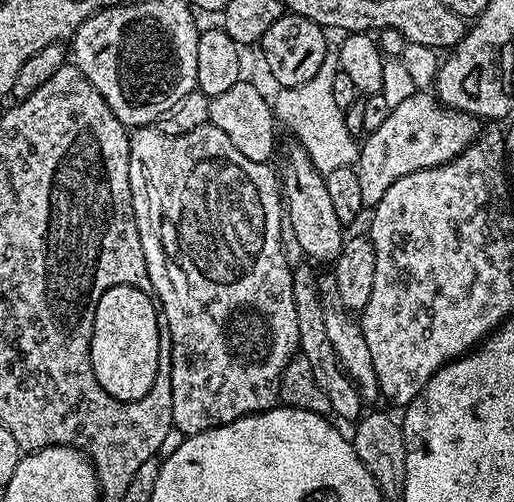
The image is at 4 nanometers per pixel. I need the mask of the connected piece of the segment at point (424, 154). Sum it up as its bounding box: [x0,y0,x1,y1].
[356,91,479,208]

